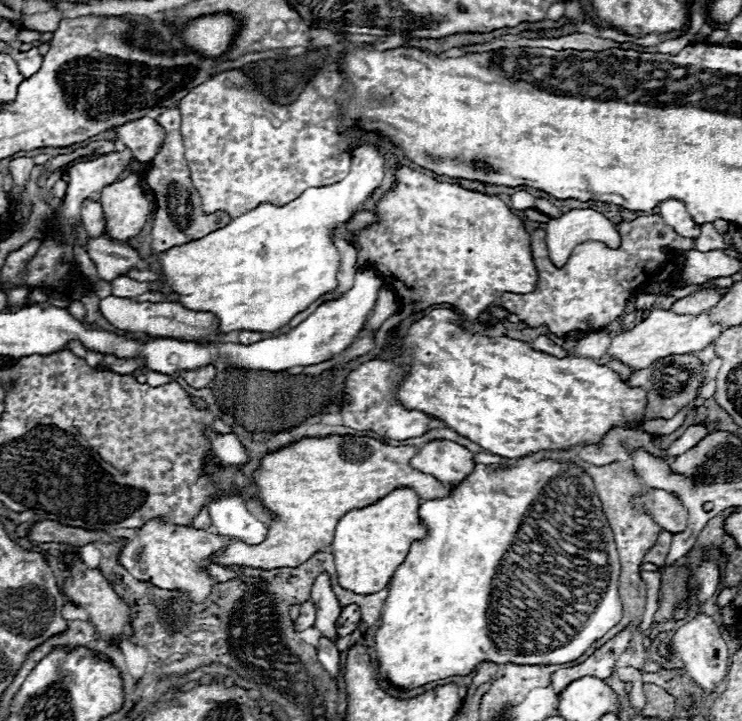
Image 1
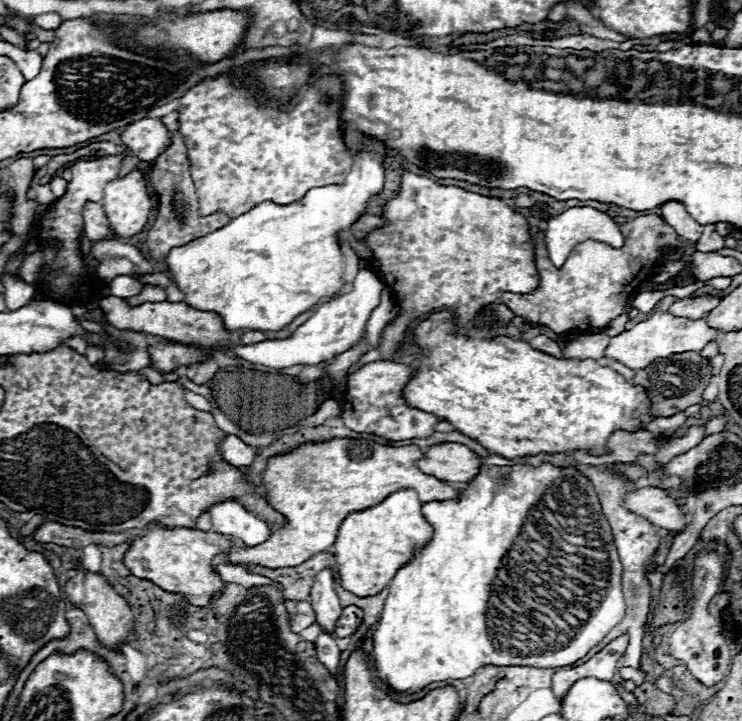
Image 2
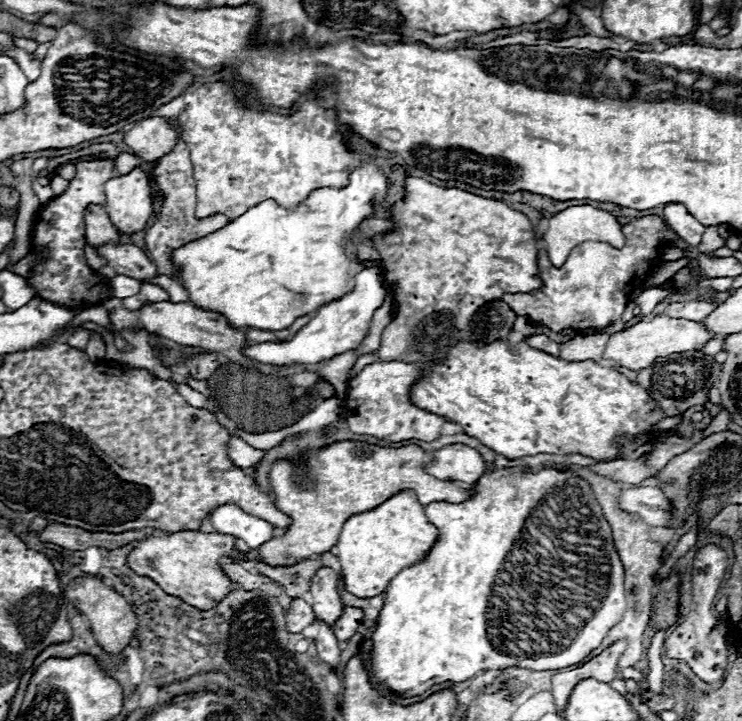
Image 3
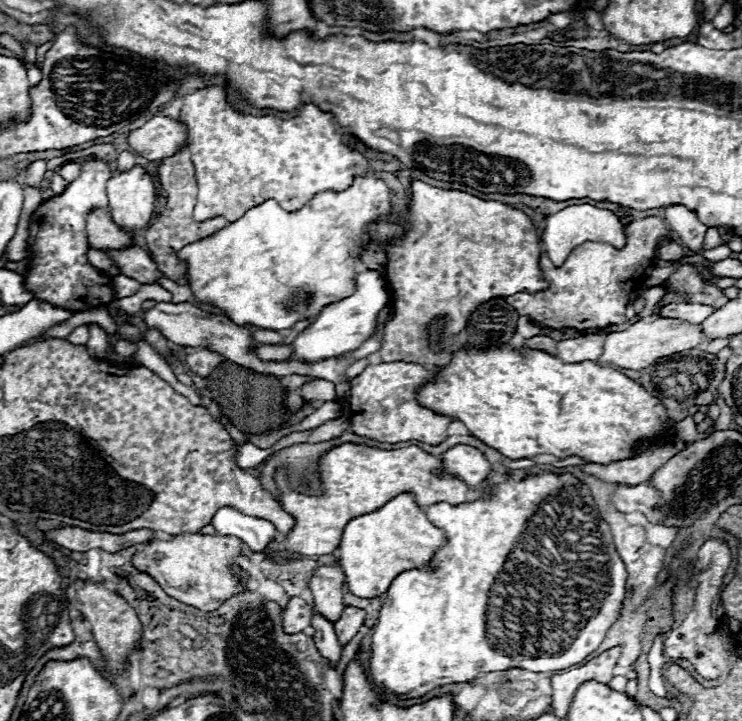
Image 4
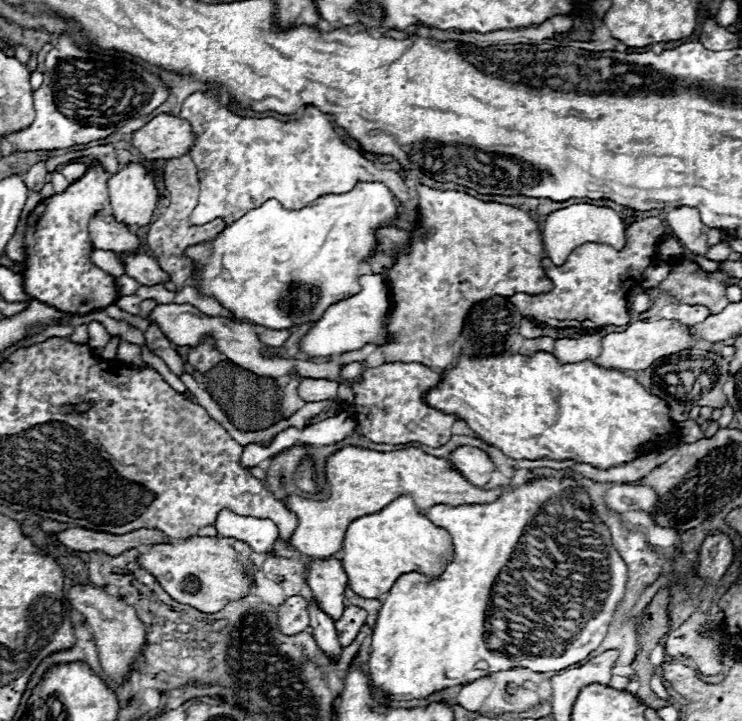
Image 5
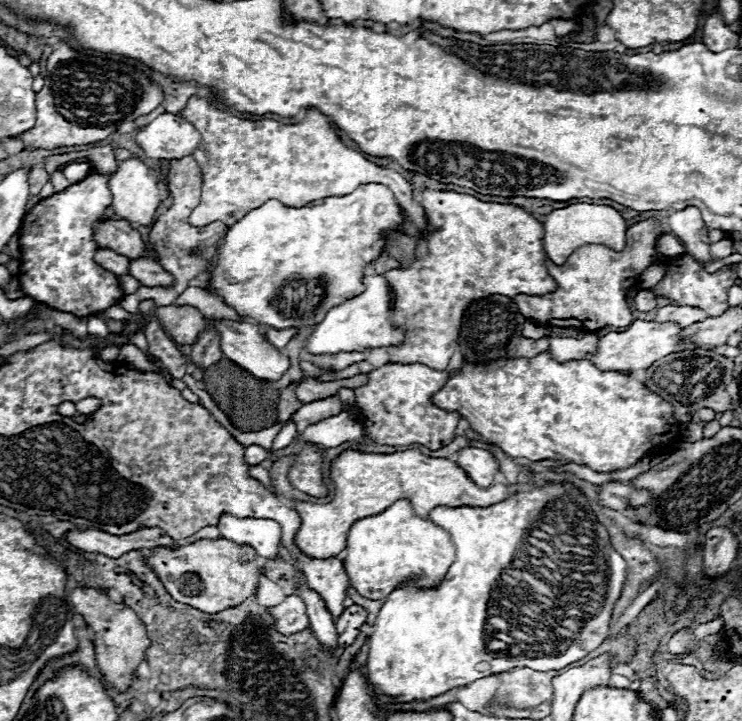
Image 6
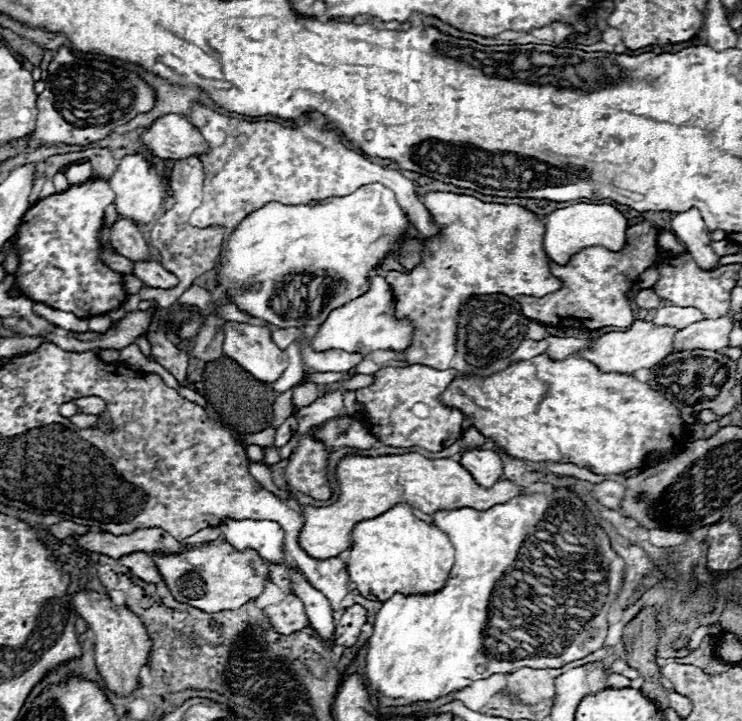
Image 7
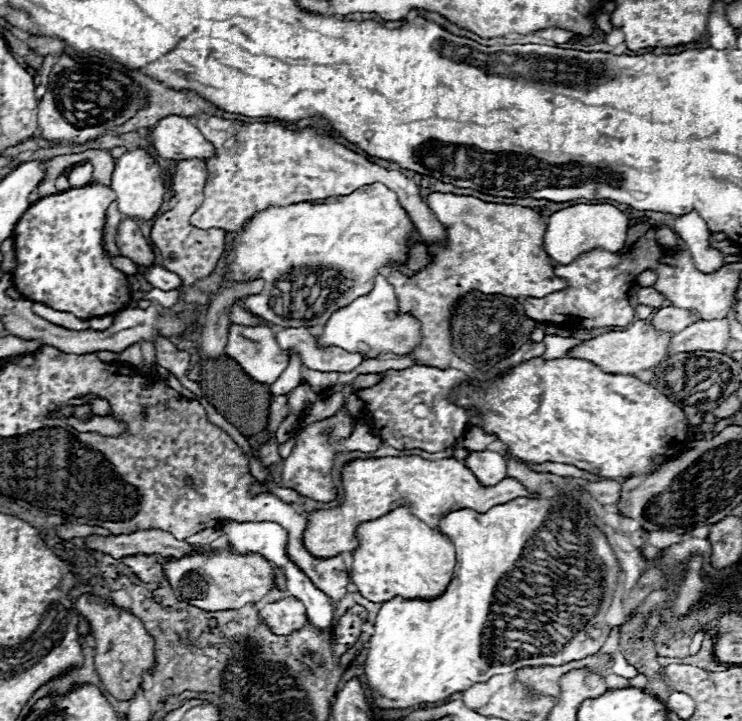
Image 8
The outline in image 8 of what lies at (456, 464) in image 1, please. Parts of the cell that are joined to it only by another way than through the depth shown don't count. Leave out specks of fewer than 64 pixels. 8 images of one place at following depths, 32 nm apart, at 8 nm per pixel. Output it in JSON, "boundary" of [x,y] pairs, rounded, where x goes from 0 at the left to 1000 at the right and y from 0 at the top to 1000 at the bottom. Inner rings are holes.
{"boundary":[[[663,624],[636,627],[625,644],[642,657],[652,674],[666,674],[682,663],[682,635]]]}

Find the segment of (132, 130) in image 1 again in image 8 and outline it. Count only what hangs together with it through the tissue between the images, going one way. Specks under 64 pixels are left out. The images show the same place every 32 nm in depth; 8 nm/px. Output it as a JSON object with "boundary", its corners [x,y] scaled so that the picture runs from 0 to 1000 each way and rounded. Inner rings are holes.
{"boundary":[[[226,161],[205,180],[205,202],[213,216],[229,222],[278,222],[291,214],[291,205],[272,183],[245,161]]]}

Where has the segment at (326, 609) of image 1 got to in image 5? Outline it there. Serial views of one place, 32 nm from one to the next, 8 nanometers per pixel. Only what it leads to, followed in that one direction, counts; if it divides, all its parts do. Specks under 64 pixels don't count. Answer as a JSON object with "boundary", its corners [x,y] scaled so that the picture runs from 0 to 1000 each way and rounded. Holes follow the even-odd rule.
{"boundary":[[[453,774],[420,777],[412,793],[412,810],[423,821],[434,846],[456,860],[464,849],[464,818],[469,813],[469,799],[461,788],[461,779]]]}

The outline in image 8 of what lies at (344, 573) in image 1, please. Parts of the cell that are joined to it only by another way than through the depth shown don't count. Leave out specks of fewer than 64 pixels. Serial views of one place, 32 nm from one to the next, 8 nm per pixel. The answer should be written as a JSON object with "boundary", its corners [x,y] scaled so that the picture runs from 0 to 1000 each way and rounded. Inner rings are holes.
{"boundary":[[[534,705],[515,718],[491,724],[482,732],[482,746],[485,746],[485,757],[474,766],[477,779],[474,779],[472,804],[477,807],[482,821],[491,829],[496,829],[499,835],[515,838],[515,835],[528,832],[531,827],[542,827],[547,832],[553,832],[553,829],[555,832],[558,829],[582,832],[582,829],[590,829],[596,821],[601,821],[601,816],[612,799],[612,788],[615,788],[615,760],[598,741],[585,738],[569,721],[555,716],[550,705]]]}

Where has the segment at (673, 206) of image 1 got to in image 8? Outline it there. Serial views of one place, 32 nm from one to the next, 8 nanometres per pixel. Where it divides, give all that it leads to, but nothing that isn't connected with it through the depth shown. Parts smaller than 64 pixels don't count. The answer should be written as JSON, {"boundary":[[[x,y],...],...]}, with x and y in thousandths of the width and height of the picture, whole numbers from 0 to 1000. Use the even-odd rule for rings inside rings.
{"boundary":[[[938,294],[911,302],[908,319],[919,330],[922,344],[930,350],[930,355],[943,377],[957,380],[957,377],[965,377],[968,372],[976,369],[976,352],[957,341],[954,327],[960,322],[954,319],[951,308]]]}

